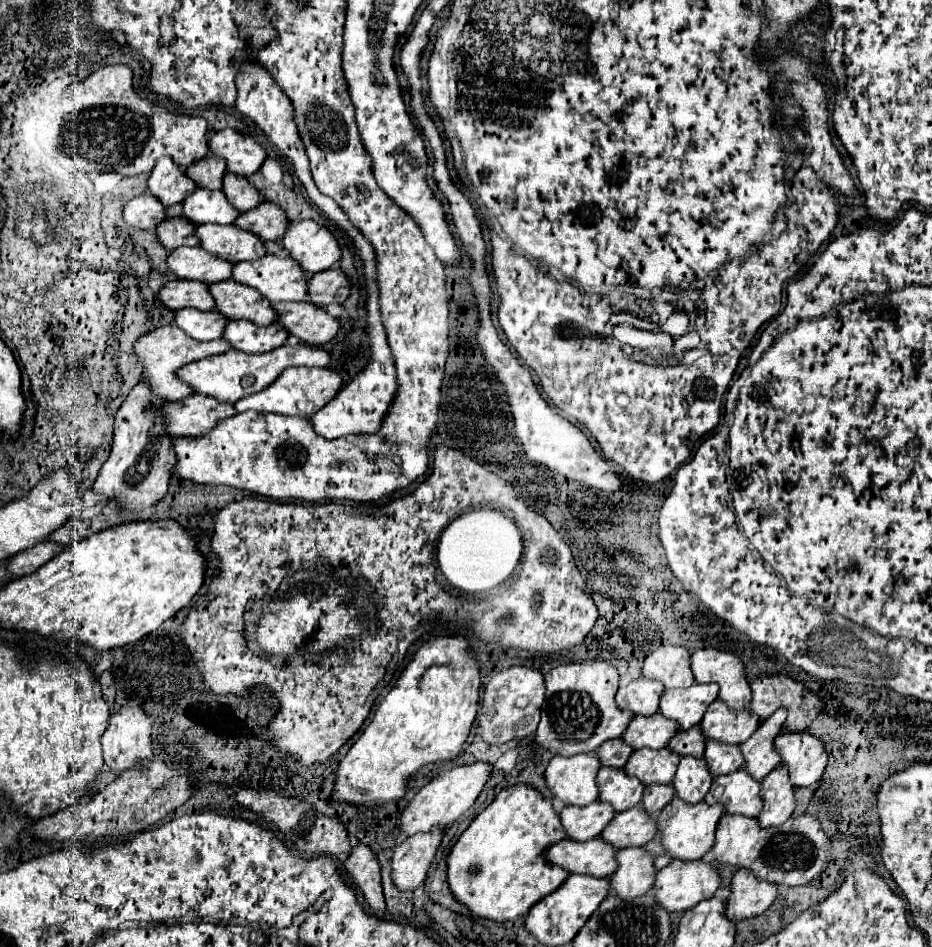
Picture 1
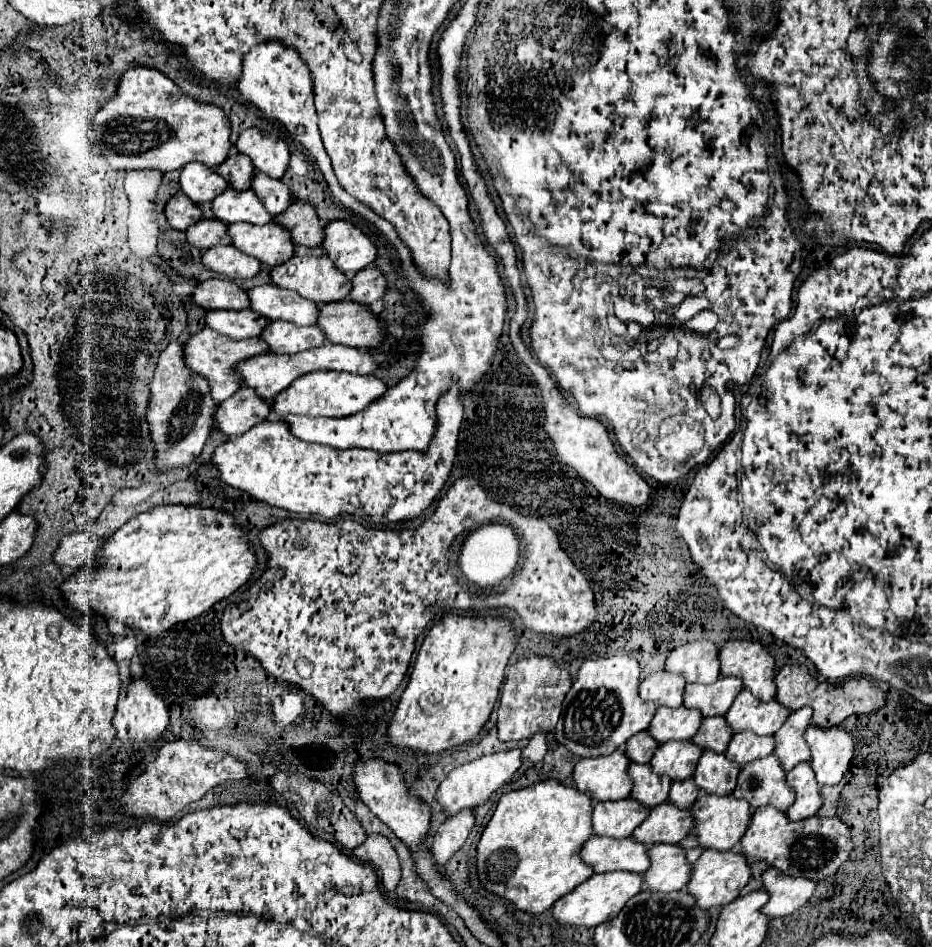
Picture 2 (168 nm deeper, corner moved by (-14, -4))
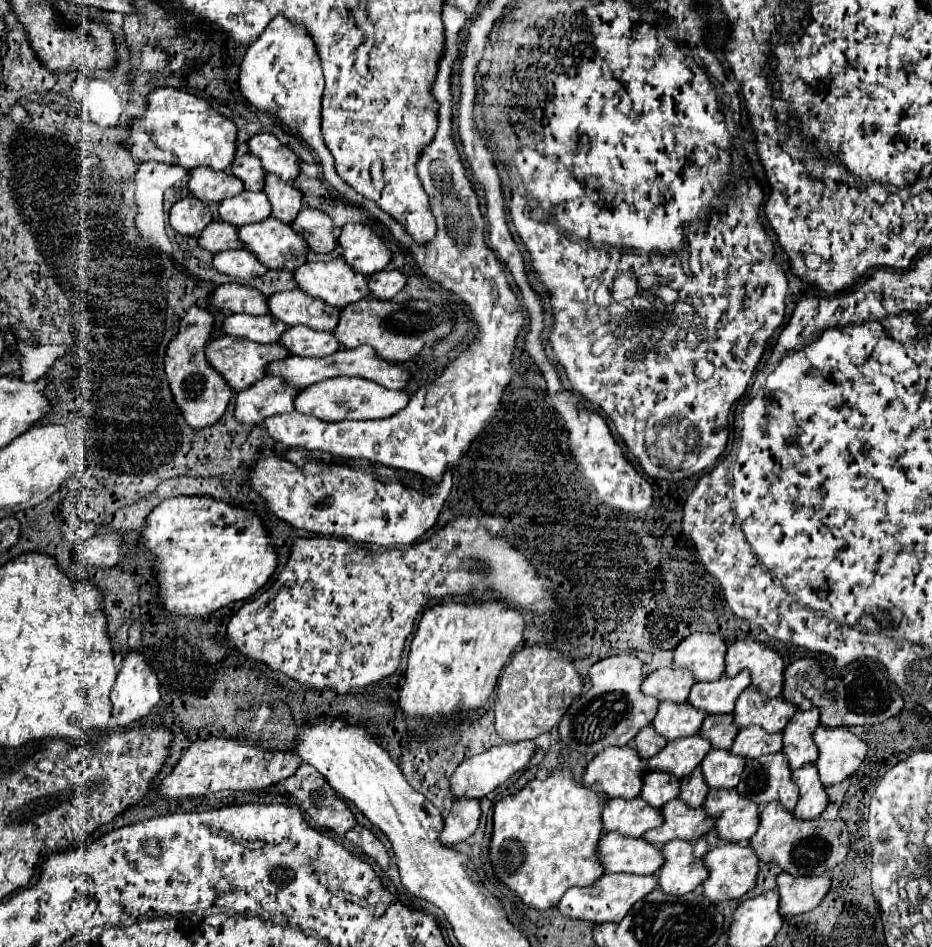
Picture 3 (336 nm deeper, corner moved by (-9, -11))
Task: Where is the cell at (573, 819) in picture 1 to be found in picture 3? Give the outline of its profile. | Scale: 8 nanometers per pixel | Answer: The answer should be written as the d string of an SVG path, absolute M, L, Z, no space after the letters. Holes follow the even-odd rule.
M635 797L631 801L609 799L605 803L601 823L603 823L603 833L617 831L625 837L641 837L645 831L659 827L663 823L663 817L659 809L645 805L641 797Z

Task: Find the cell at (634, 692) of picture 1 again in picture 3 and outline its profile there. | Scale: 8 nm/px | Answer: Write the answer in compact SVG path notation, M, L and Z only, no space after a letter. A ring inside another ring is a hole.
M665 667L665 669L655 669L653 673L649 673L641 685L641 691L643 695L655 697L659 701L683 703L693 683L695 681L691 673L685 673L683 669Z

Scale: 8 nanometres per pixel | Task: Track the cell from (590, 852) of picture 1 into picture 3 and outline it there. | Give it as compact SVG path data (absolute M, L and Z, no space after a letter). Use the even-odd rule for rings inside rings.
M605 833L599 839L597 857L605 873L653 875L663 865L659 847L645 843L641 837L621 837L619 833Z

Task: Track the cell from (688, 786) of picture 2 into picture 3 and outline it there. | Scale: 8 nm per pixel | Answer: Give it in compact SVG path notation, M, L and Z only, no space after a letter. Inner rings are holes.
M697 767L689 777L683 777L681 779L681 793L679 793L679 799L689 805L689 807L701 807L703 801L705 801L705 795L707 795L709 787L705 785L703 777L701 777L701 769Z

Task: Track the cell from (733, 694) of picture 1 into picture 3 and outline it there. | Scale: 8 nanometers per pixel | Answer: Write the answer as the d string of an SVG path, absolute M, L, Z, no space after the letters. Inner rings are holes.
M739 639L739 641L729 645L727 655L725 655L725 675L735 677L743 669L749 669L751 685L755 689L759 689L761 695L771 697L771 699L781 695L781 689L783 689L783 659L773 649L769 649L765 643L755 641L755 639Z

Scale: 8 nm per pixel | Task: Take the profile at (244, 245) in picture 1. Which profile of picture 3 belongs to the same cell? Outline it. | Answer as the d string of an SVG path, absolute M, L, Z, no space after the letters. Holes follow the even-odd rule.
M273 217L261 223L243 225L237 229L243 247L253 253L267 269L293 271L307 261L305 241L287 225Z

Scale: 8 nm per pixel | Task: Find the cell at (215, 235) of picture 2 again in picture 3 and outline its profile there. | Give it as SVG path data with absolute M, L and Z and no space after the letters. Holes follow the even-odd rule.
M223 221L207 225L199 235L199 247L211 253L241 247L241 243L237 241L237 227L231 227L229 223L223 223Z

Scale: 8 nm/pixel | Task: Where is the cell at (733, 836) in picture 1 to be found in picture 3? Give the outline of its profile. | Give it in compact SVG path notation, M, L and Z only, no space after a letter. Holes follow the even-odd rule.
M769 803L761 811L759 829L749 839L749 847L757 853L759 861L773 863L793 877L805 877L813 873L823 873L845 861L849 853L849 833L847 825L841 819L825 821L817 817L811 821L797 821L793 813L781 809L781 805Z

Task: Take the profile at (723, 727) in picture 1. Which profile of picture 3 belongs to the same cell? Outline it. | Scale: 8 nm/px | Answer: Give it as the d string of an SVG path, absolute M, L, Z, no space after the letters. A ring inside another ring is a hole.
M749 685L737 699L733 719L739 729L757 725L769 733L779 733L783 731L783 727L787 725L795 711L797 709L793 707L793 703L781 701L779 697L777 699L761 697L761 693L757 693L757 689Z

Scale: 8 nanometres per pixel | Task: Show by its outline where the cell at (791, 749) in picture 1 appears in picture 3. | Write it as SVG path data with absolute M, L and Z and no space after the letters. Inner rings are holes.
M819 725L813 733L813 743L819 749L815 765L825 787L853 775L867 755L867 745L849 729L825 729Z

